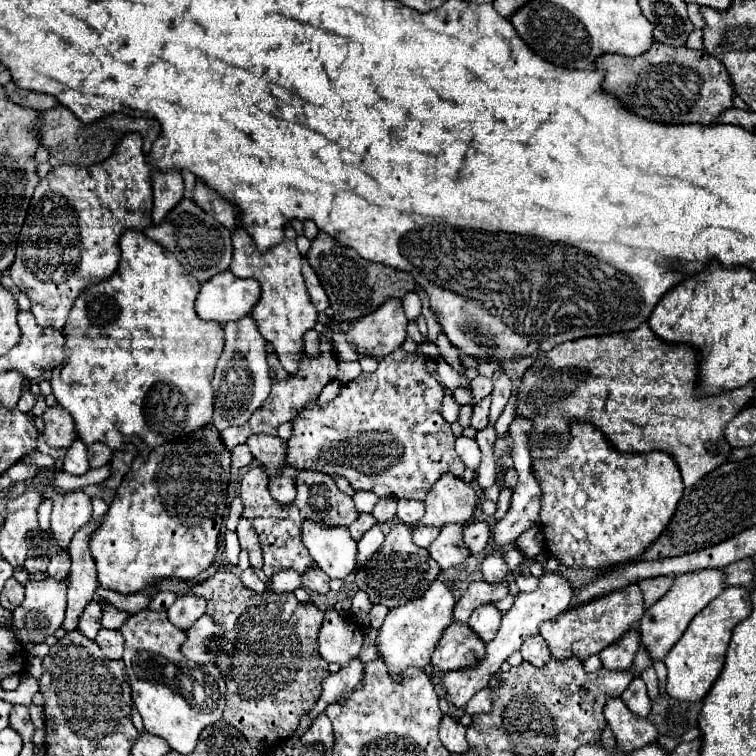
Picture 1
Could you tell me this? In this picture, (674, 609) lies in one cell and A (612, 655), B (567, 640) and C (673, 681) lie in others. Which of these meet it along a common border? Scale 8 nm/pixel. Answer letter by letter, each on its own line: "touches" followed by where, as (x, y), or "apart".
A: touches (639, 637)
B: touches (640, 618)
C: touches (692, 619)

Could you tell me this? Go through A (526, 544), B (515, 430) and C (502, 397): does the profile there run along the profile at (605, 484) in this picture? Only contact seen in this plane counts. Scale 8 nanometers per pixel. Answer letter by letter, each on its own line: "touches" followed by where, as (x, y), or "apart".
A: touches (544, 538)
B: touches (541, 492)
C: apart

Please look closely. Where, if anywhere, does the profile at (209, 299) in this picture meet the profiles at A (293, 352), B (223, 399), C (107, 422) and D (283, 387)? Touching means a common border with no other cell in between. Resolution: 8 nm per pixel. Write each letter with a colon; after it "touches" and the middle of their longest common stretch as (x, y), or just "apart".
A: touches (256, 281)
B: touches (237, 319)
C: touches (198, 314)
D: apart

